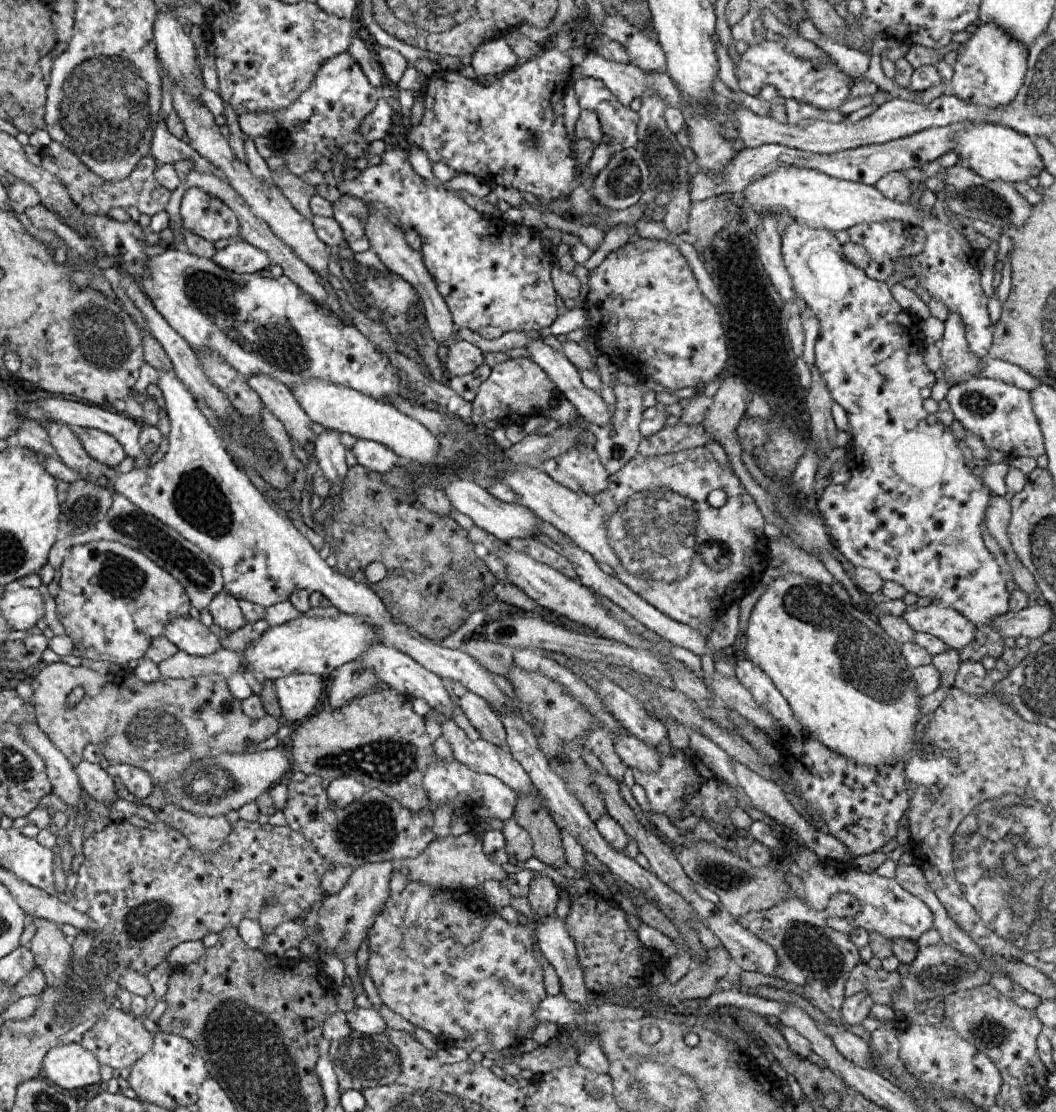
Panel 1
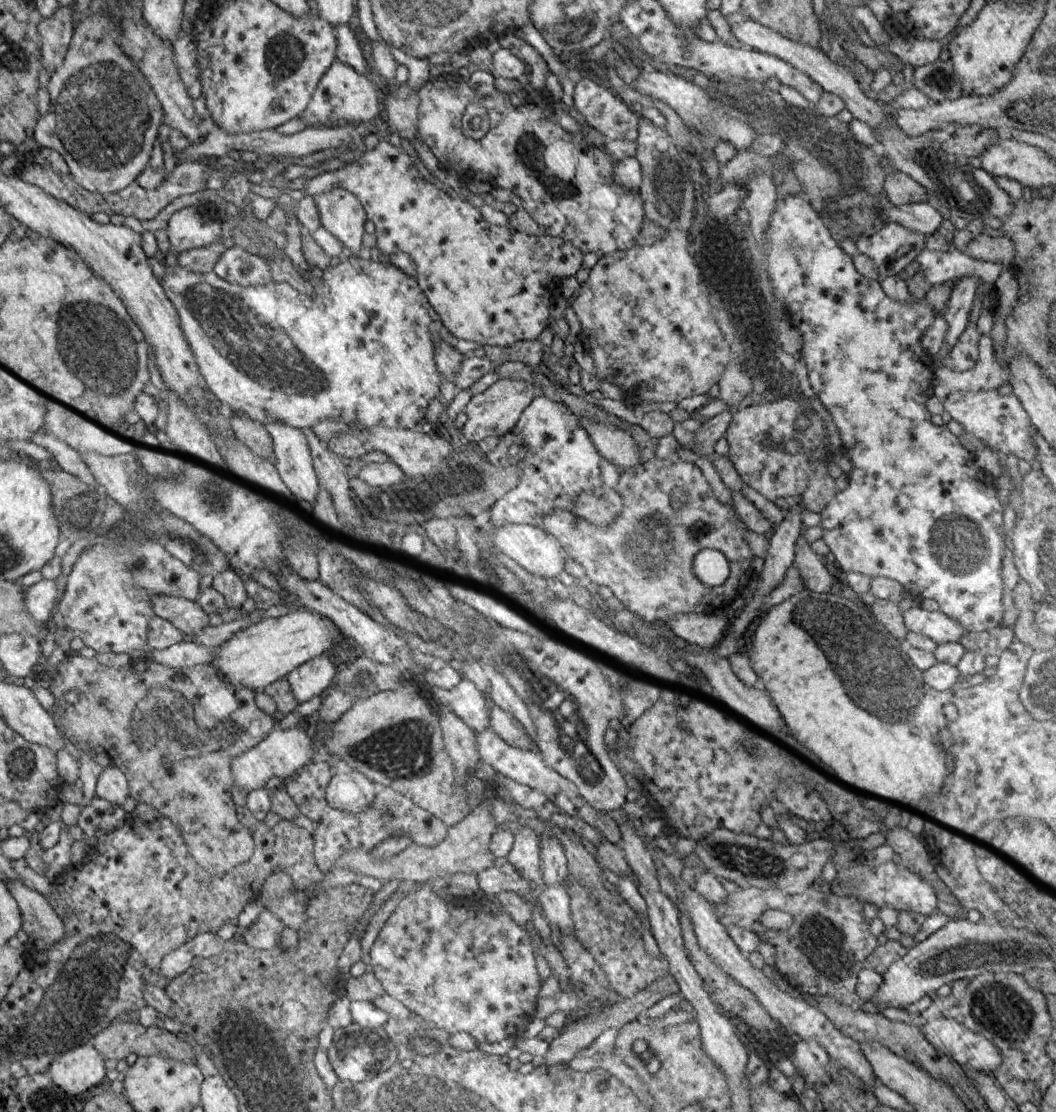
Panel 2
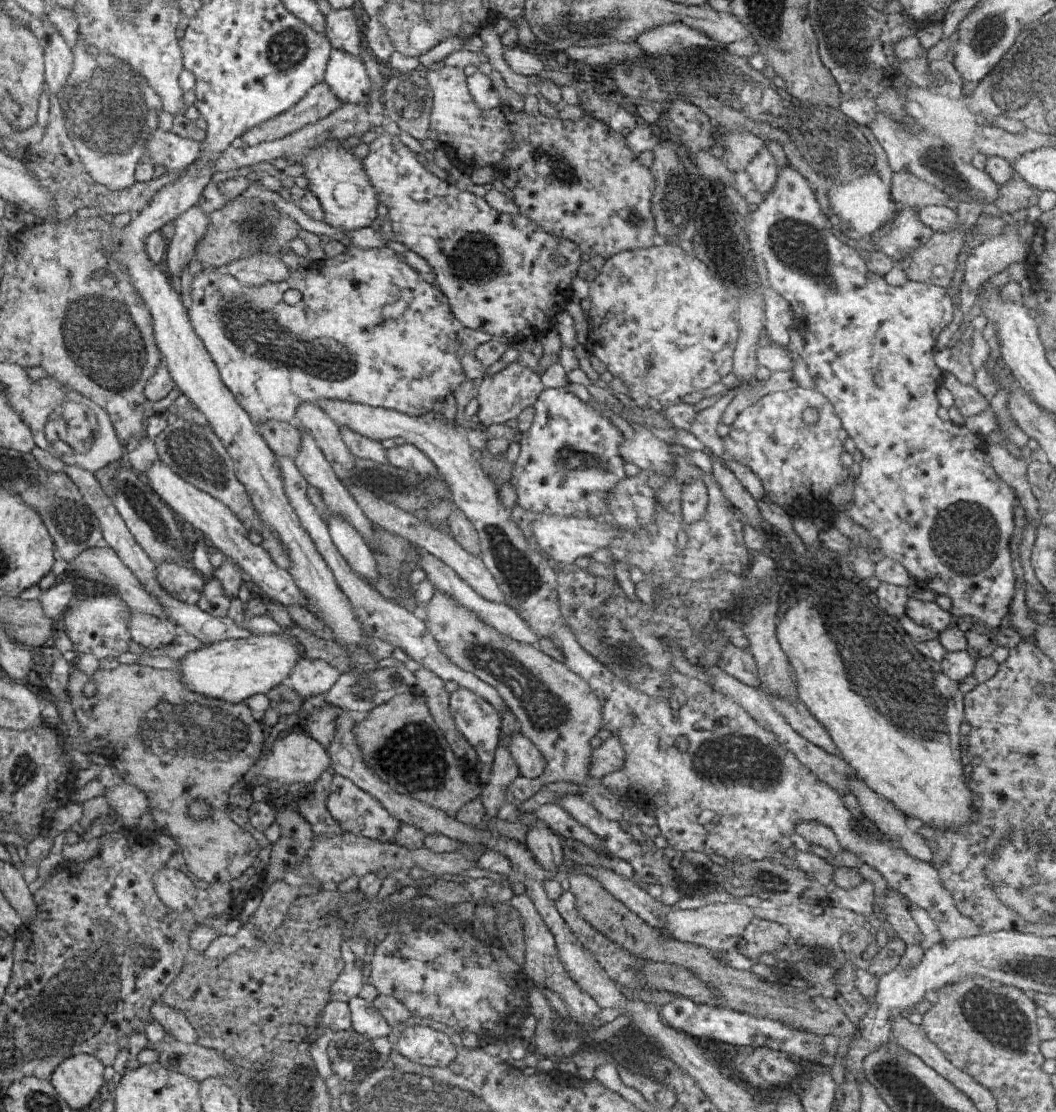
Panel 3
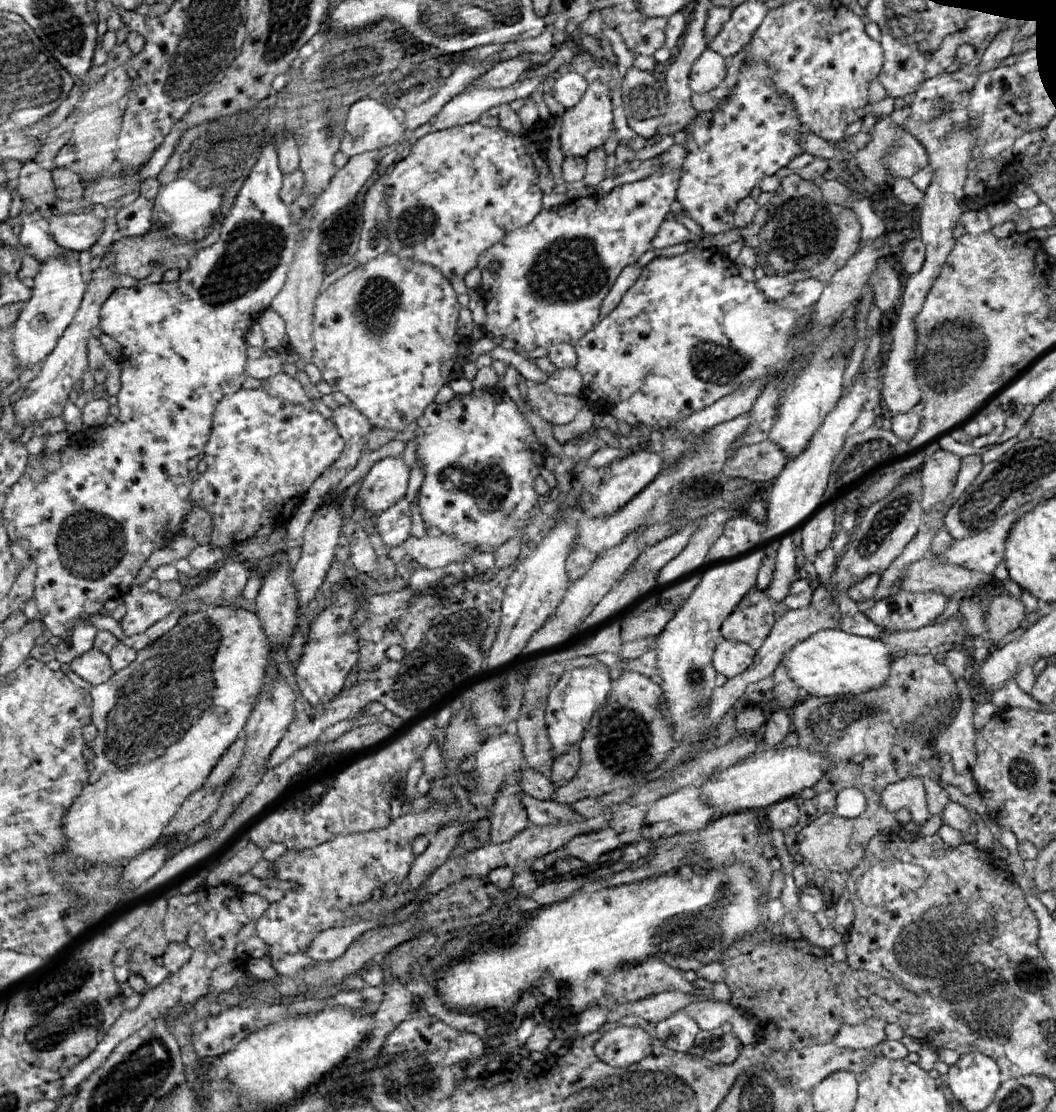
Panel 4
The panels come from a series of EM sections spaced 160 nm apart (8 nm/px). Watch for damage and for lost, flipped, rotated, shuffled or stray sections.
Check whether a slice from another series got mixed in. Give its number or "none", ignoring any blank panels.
none

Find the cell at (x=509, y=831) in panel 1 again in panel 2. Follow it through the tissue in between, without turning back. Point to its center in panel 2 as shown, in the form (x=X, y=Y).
(x=525, y=855)

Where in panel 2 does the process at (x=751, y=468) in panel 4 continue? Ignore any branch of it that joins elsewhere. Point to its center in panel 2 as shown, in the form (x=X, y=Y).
(x=254, y=435)

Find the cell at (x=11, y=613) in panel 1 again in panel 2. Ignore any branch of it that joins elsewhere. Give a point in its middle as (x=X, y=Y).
(x=40, y=598)

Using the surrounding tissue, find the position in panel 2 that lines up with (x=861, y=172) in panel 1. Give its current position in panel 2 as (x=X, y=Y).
(x=860, y=175)

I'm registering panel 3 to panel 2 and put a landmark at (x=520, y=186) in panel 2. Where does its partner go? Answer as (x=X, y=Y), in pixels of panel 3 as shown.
(x=523, y=180)

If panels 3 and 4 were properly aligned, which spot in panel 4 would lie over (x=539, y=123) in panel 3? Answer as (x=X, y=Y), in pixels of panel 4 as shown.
(x=518, y=126)

